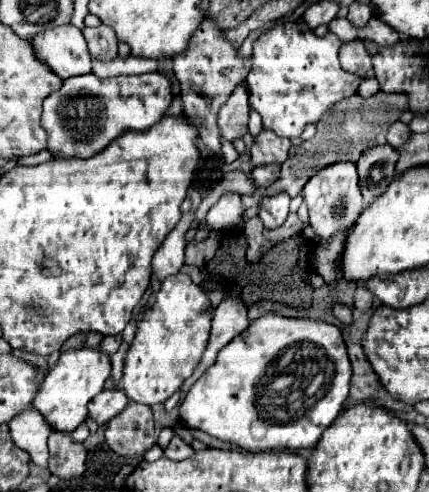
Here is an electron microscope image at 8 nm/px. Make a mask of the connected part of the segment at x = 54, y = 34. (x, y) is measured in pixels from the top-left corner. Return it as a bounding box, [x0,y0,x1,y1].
[31,25,91,79]

